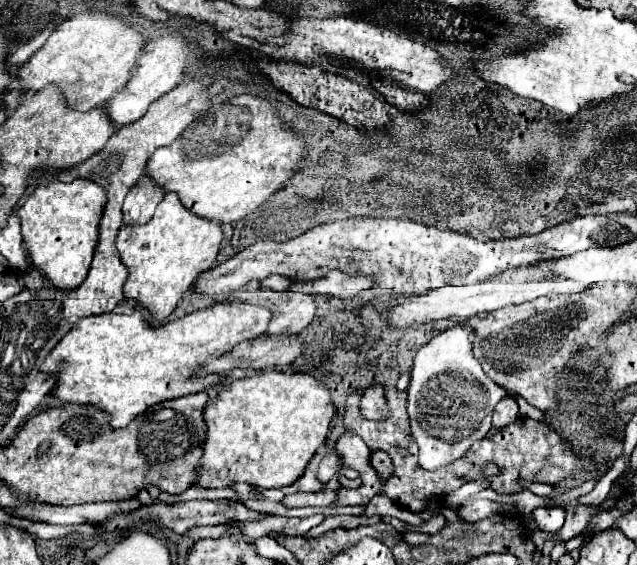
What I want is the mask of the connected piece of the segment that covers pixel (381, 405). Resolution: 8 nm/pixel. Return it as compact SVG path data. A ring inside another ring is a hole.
M373 384L365 390L361 400L361 414L367 420L383 420L383 416L387 414L387 408L385 408L385 396L383 396L381 384Z

